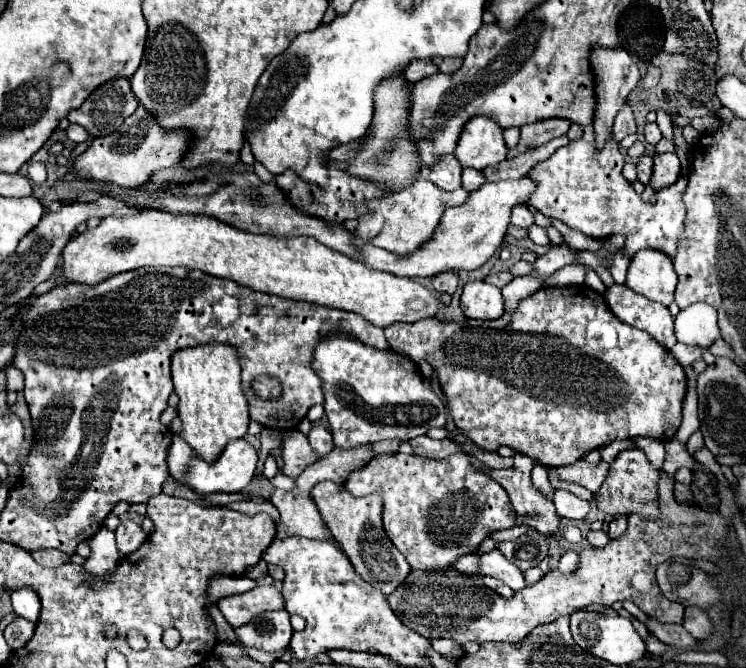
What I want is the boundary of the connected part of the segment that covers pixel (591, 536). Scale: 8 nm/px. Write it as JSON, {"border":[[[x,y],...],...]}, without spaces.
{"border":[[[590,530],[590,532],[588,532],[588,542],[590,542],[592,546],[596,546],[596,548],[604,548],[604,546],[610,542],[610,538],[608,538],[608,534],[602,532],[602,530],[598,530],[598,532]]]}

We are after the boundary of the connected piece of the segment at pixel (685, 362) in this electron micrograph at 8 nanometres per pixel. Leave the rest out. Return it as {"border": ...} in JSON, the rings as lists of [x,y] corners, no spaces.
{"border":[[[676,344],[674,348],[672,348],[672,354],[676,356],[676,360],[682,364],[682,366],[692,366],[692,362],[694,360],[698,360],[700,356],[702,356],[702,352],[706,352],[704,348],[696,348],[696,346],[686,346],[686,344]]]}

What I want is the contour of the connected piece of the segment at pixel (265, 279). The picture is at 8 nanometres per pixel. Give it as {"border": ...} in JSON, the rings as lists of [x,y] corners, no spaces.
{"border":[[[142,210],[142,214],[124,218],[108,216],[96,228],[86,228],[86,232],[64,246],[60,276],[76,284],[94,286],[114,274],[142,266],[198,268],[210,276],[234,280],[256,292],[354,312],[378,328],[386,328],[394,322],[412,324],[432,318],[438,310],[436,294],[416,280],[372,270],[312,238],[280,240],[268,238],[266,234],[256,236],[212,216],[172,216],[162,210]]]}

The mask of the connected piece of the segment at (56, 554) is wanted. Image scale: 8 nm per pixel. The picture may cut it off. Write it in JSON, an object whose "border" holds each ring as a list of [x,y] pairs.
{"border":[[[32,550],[30,554],[40,566],[62,566],[70,562],[70,556],[60,550]]]}

